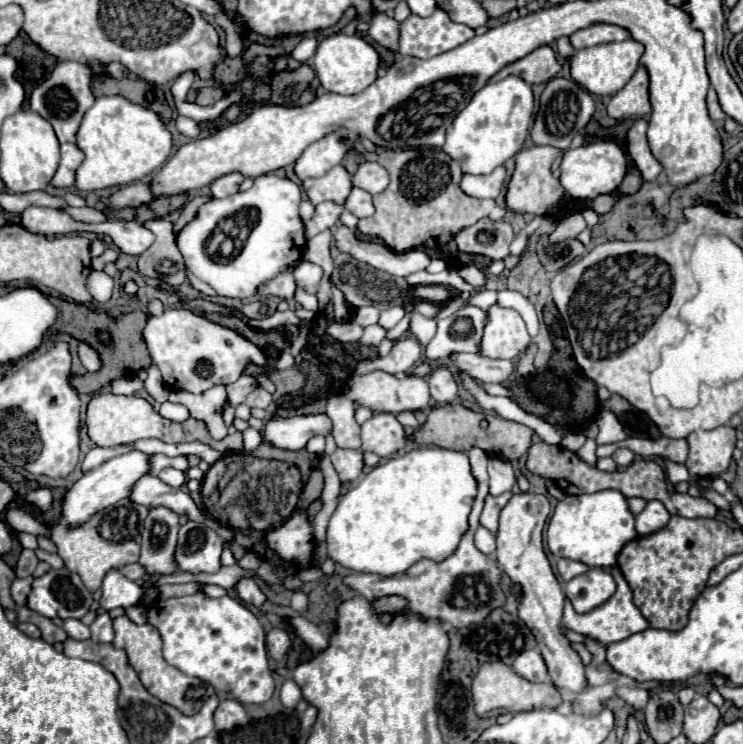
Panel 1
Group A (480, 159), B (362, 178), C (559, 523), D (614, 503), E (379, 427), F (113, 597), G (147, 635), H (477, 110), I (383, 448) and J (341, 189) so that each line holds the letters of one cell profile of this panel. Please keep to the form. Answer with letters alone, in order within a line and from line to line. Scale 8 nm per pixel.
A H
B
C D
E I
F
G
J

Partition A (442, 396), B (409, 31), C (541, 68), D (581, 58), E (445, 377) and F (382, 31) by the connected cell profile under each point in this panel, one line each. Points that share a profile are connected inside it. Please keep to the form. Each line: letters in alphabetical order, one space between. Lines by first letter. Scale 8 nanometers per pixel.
A E
B
C
D
F

